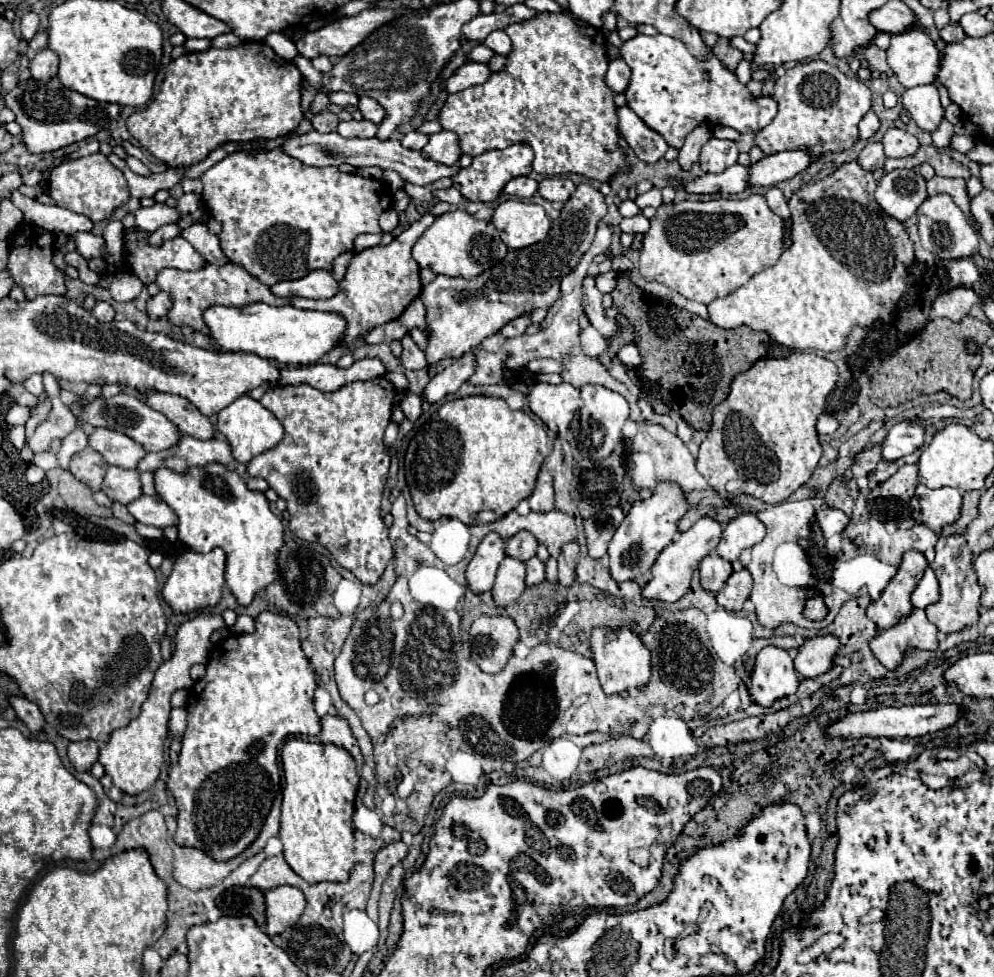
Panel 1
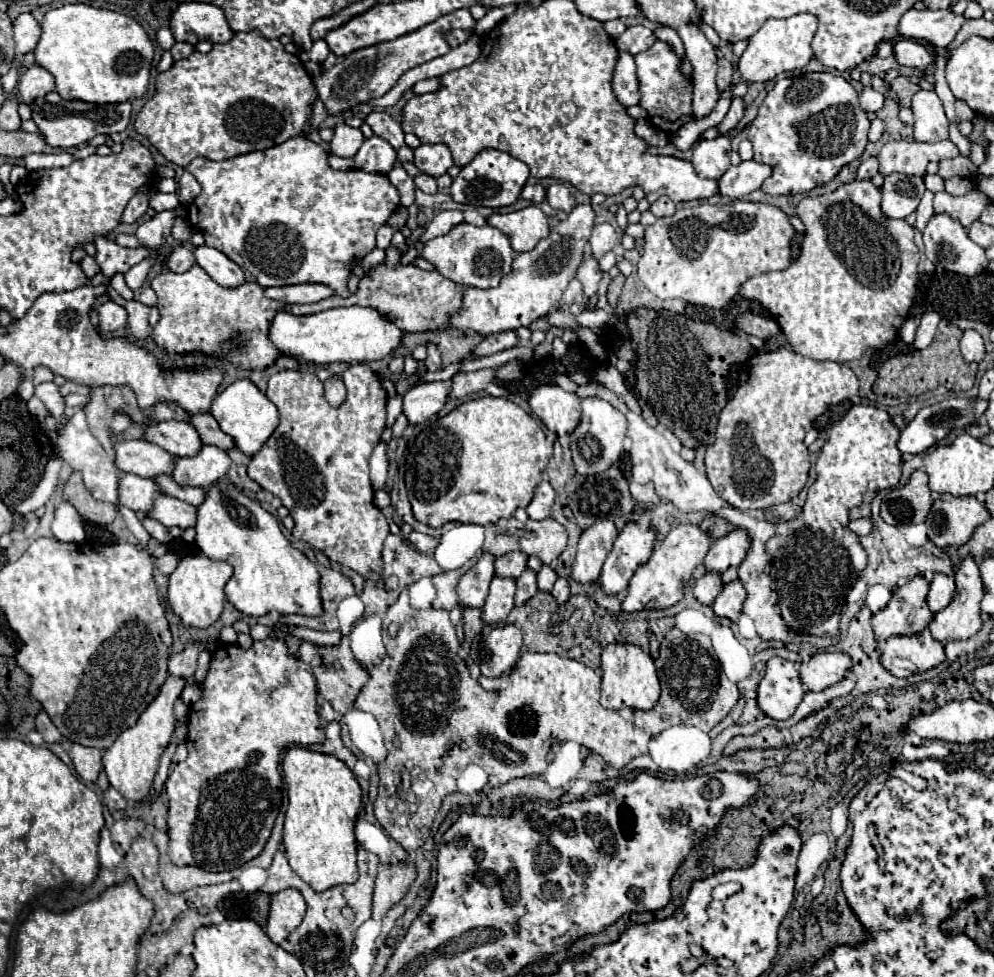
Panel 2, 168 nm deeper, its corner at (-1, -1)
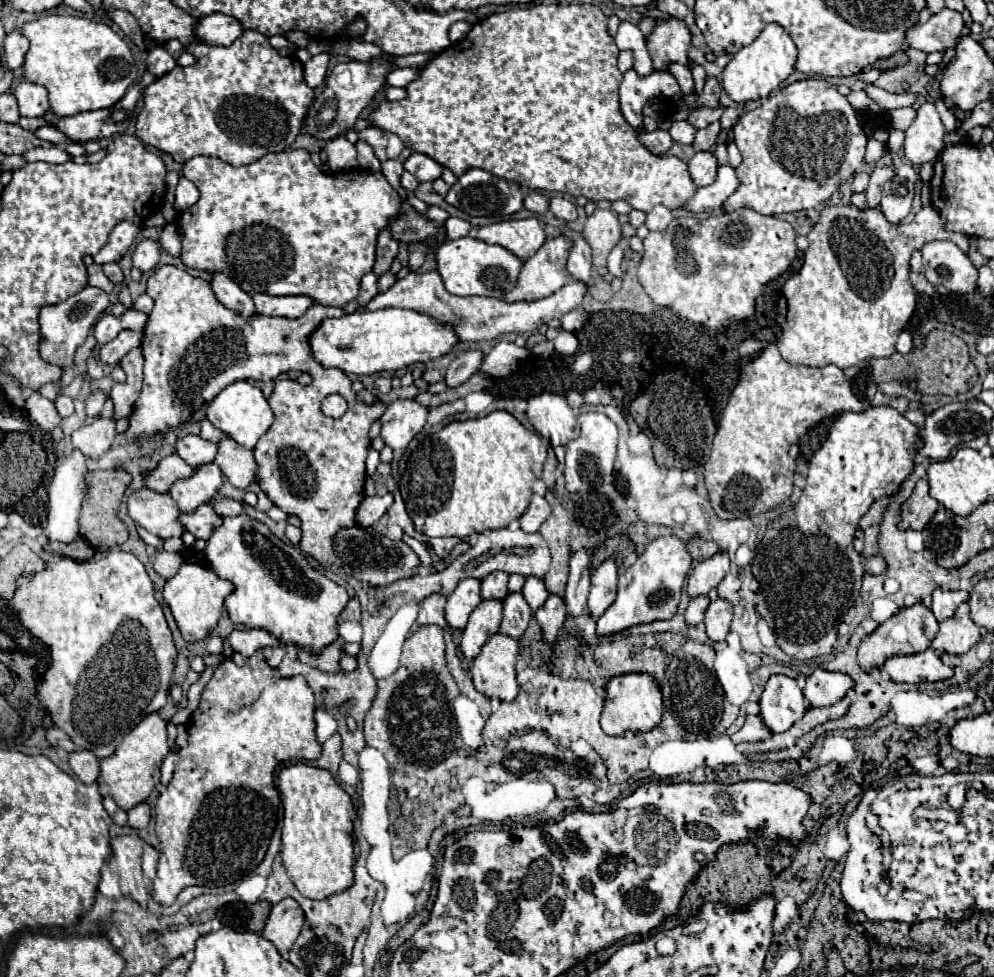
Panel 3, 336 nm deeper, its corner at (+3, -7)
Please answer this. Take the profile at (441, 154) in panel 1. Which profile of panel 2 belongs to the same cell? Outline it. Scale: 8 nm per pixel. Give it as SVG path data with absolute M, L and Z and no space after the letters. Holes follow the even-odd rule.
M435 143L435 145L421 145L415 149L415 159L413 163L427 175L439 177L447 173L449 167L453 167L453 157L451 151L445 143Z

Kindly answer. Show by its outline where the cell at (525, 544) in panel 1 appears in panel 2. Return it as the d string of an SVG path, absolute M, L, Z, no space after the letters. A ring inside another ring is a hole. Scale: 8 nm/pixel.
M509 551L509 555L497 557L497 561L495 561L495 575L517 579L527 567L527 559L529 557L521 555L521 551Z

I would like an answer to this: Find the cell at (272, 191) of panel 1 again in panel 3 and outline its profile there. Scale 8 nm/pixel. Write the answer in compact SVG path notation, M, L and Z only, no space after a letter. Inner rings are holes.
M303 149L267 153L259 161L237 169L217 157L193 157L183 163L181 175L201 191L199 201L177 221L183 239L181 261L187 267L225 273L249 295L307 295L317 305L345 307L357 299L361 277L373 269L377 235L401 207L397 191L385 181L383 173L361 169L323 173Z

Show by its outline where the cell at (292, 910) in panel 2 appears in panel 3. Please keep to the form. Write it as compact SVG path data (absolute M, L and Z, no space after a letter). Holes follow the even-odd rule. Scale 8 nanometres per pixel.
M283 899L277 905L273 905L267 925L261 931L265 939L269 939L281 955L287 955L289 949L293 947L301 927L305 923L303 909L297 905L295 899Z

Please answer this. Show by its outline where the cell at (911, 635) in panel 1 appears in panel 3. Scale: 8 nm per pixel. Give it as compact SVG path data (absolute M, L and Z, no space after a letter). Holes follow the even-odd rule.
M933 649L915 655L891 657L885 661L883 669L895 683L935 683L953 677L953 669L943 665L941 657Z

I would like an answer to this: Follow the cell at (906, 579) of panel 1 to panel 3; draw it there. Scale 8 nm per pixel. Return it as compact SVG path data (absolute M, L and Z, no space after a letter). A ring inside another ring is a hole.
M915 603L913 607L905 607L897 615L893 615L885 623L881 623L871 635L867 635L863 639L863 643L859 645L859 665L861 665L861 669L865 669L869 673L871 669L881 667L893 655L921 653L931 645L933 637L937 635L937 629L939 629L939 623L933 617L929 607L925 607L923 603Z

